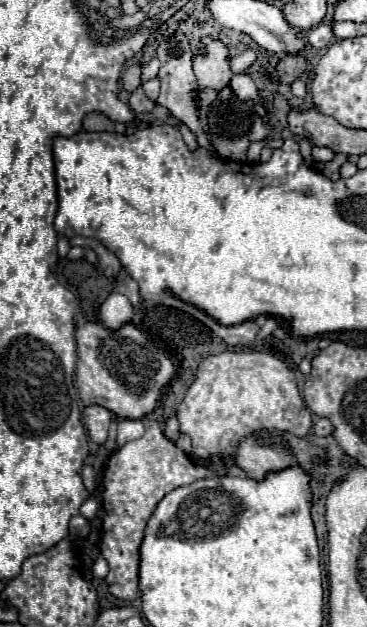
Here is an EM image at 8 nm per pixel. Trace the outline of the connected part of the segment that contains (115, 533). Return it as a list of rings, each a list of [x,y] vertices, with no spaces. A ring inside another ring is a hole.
[[[158,421],[146,423],[146,433],[140,439],[128,441],[108,461],[104,471],[104,517],[102,517],[102,543],[100,555],[108,561],[108,591],[124,601],[140,597],[138,587],[138,565],[140,565],[140,543],[144,537],[146,521],[156,509],[158,501],[176,487],[190,485],[206,477],[206,467],[194,465],[188,455],[178,449],[170,439],[164,437]]]

